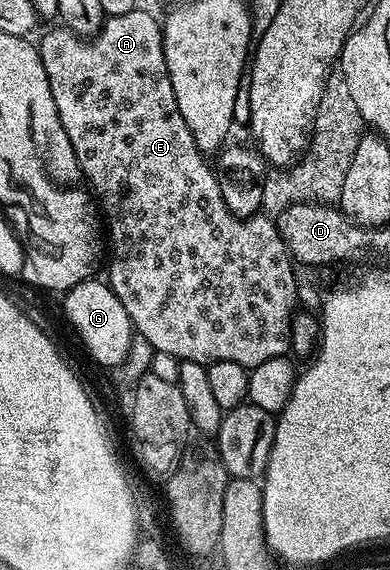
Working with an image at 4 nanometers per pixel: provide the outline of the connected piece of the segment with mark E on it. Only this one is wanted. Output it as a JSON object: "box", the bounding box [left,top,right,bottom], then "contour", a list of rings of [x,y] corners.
{"box":[56,66,299,370],"contour":[[[152,66],[146,74],[146,80],[136,82],[134,92],[118,92],[110,96],[94,94],[88,98],[64,98],[56,90],[56,110],[60,122],[64,126],[64,134],[68,134],[68,142],[72,142],[72,150],[76,154],[76,162],[82,171],[83,181],[88,185],[101,215],[104,217],[104,228],[108,233],[108,264],[110,260],[110,289],[120,298],[124,310],[128,310],[128,318],[134,326],[135,333],[151,344],[154,352],[172,354],[179,362],[191,360],[209,365],[216,362],[236,362],[247,370],[260,366],[260,362],[268,362],[268,358],[286,356],[290,352],[290,323],[299,307],[296,292],[296,279],[293,278],[295,261],[290,255],[287,244],[277,229],[275,221],[269,215],[259,214],[245,218],[232,214],[228,210],[228,202],[224,202],[224,194],[220,194],[218,174],[211,161],[196,146],[196,138],[192,138],[192,130],[188,130],[188,122],[180,114],[180,106],[176,106],[176,94],[172,94],[172,82],[168,78],[168,66]]]}

